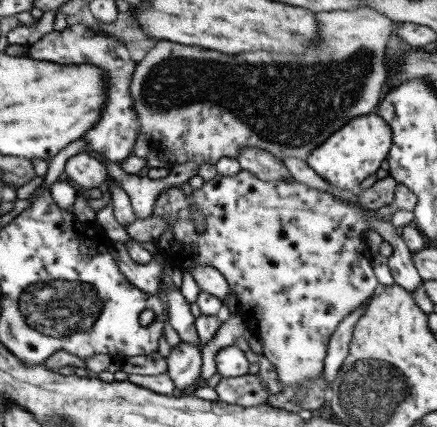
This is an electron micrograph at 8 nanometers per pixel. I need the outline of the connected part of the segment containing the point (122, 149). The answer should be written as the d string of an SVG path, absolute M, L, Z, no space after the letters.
M78 19L71 26L63 30L53 29L43 35L39 41L27 45L29 50L25 51L25 56L29 59L39 59L39 62L59 63L65 66L84 64L102 69L106 101L100 110L101 118L97 120L92 129L86 132L82 141L118 166L127 157L133 156L135 142L140 134L140 124L135 101L130 93L132 76L137 64L131 57L128 46L125 46L119 39L115 39L115 35L111 33L97 33L93 27L85 27Z

